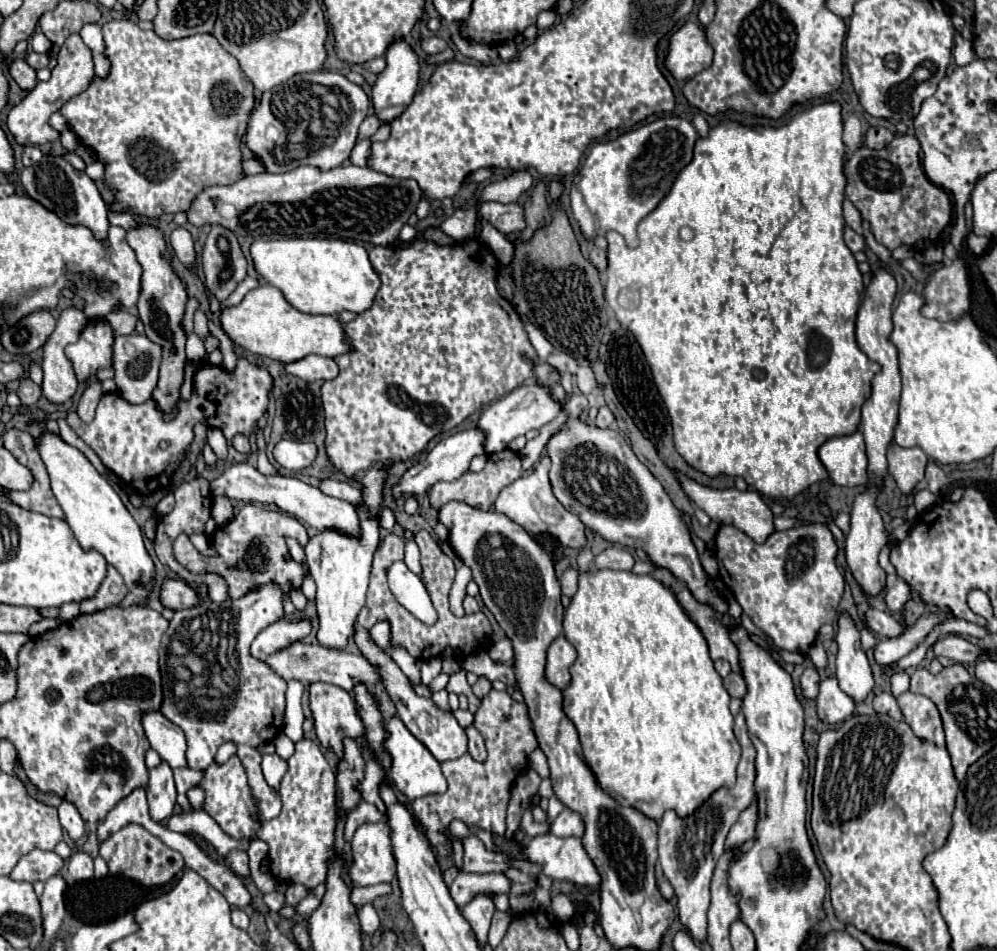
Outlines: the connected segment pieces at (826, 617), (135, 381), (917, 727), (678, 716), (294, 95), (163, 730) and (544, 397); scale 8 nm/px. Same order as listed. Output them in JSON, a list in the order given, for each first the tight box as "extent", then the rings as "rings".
[{"extent":[715,523,845,653],"rings":[[[813,523],[809,527],[775,531],[763,545],[757,545],[737,527],[723,525],[717,531],[715,547],[723,581],[749,619],[765,631],[777,647],[805,653],[813,645],[821,625],[837,619],[845,583],[835,565],[835,539],[825,525]]]},{"extent":[113,335,161,403],"rings":[[[119,335],[115,337],[113,345],[113,369],[115,369],[115,383],[117,391],[131,403],[145,403],[153,389],[157,387],[157,375],[161,365],[161,345],[153,343],[145,335]]]},{"extent":[897,691,945,747],"rings":[[[907,691],[907,693],[897,697],[897,703],[903,711],[907,725],[913,729],[913,733],[917,737],[945,747],[943,723],[941,723],[941,717],[939,717],[935,703],[929,697],[915,695],[915,693]]]},{"extent":[563,569,741,821],"rings":[[[593,569],[591,573],[581,573],[579,589],[571,599],[569,609],[565,611],[563,629],[569,643],[579,653],[577,661],[569,669],[571,683],[567,689],[563,689],[563,709],[565,709],[565,715],[575,723],[579,731],[579,741],[583,745],[583,759],[595,773],[597,783],[605,789],[605,793],[609,793],[619,805],[633,807],[645,817],[653,821],[661,821],[663,813],[669,809],[673,809],[679,817],[687,817],[695,813],[717,789],[735,785],[735,769],[741,757],[741,745],[737,737],[733,735],[733,715],[729,711],[729,693],[725,691],[723,681],[713,667],[705,637],[693,625],[693,621],[689,621],[687,613],[681,609],[677,597],[673,595],[669,587],[651,579],[649,575],[633,575],[631,571],[613,571],[613,569],[595,571]]]},{"extent":[247,71,369,173],"rings":[[[337,71],[293,75],[285,85],[263,93],[259,107],[249,117],[247,145],[269,173],[287,173],[301,165],[329,171],[349,159],[369,105],[365,91]]]},{"extent":[141,711,187,769],"rings":[[[145,711],[141,717],[141,725],[151,747],[161,755],[163,761],[167,761],[173,769],[187,765],[185,735],[177,725],[173,725],[159,711]]]},{"extent":[477,383,561,453],"rings":[[[529,383],[529,385],[521,385],[515,391],[511,391],[509,395],[505,395],[503,399],[491,403],[483,413],[481,419],[477,423],[477,427],[481,427],[487,433],[487,441],[485,441],[485,449],[487,453],[497,453],[501,449],[507,447],[509,441],[513,441],[519,435],[525,435],[527,431],[533,429],[539,430],[543,425],[551,423],[561,412],[561,403],[553,397],[551,389],[547,385],[541,383]]]}]

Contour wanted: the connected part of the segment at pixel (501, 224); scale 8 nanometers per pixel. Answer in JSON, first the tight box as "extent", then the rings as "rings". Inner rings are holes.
{"extent":[479,203,525,235],"rings":[[[483,203],[479,211],[481,211],[481,217],[489,221],[503,235],[521,233],[525,229],[525,215],[519,203],[509,203],[509,205]]]}

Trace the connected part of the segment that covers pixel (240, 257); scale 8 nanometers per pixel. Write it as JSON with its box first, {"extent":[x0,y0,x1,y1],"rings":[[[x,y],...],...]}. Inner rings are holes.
{"extent":[203,225,247,299],"rings":[[[213,225],[203,245],[203,271],[207,289],[219,299],[227,299],[247,275],[247,259],[233,231]]]}

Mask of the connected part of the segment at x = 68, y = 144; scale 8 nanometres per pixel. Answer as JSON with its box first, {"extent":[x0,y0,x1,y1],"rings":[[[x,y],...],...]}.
{"extent":[60,129,80,151],"rings":[[[70,129],[61,133],[60,141],[62,146],[68,151],[75,151],[77,146],[80,144],[79,139]]]}

